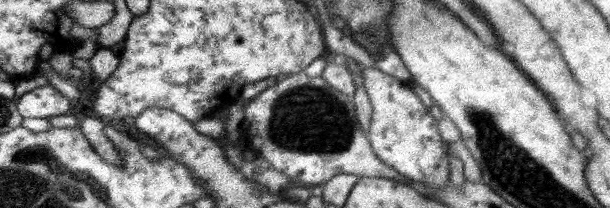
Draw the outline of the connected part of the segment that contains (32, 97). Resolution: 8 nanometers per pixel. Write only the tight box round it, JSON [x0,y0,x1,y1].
[17,85,70,118]

